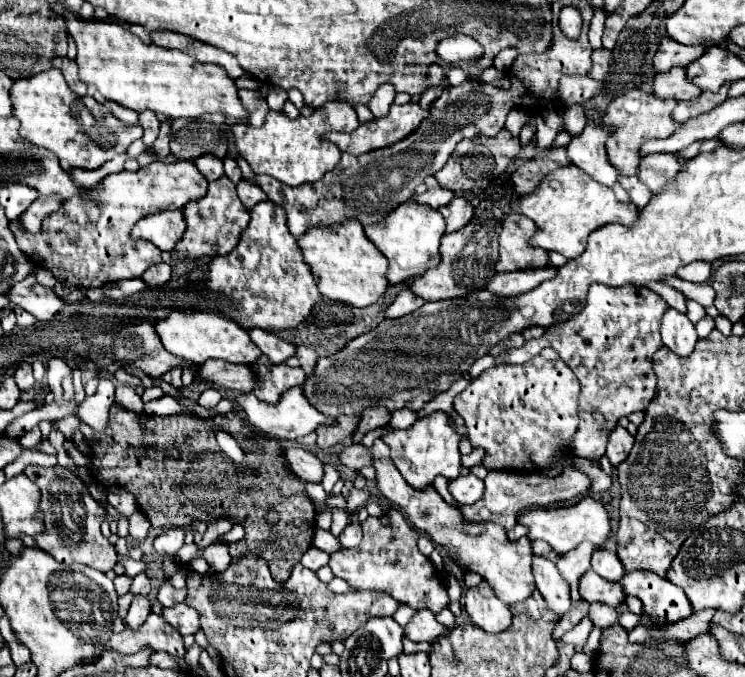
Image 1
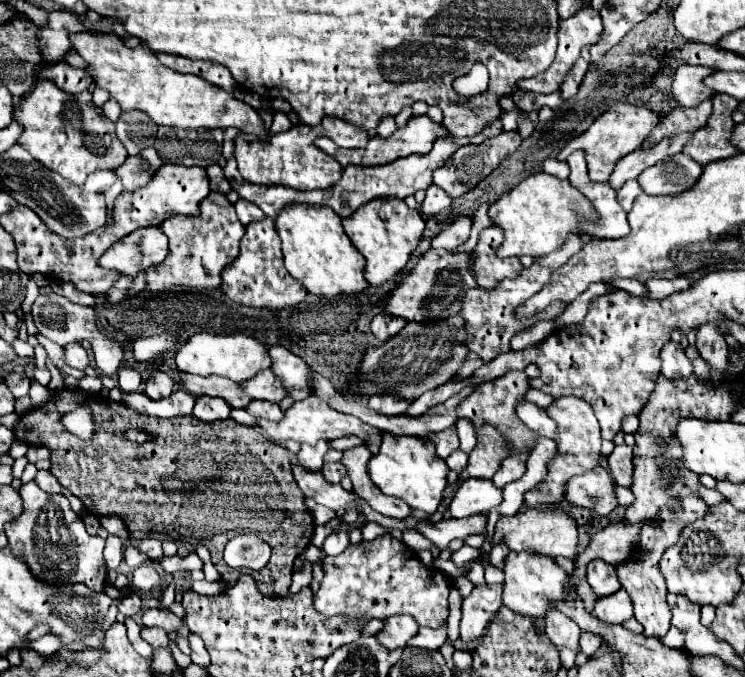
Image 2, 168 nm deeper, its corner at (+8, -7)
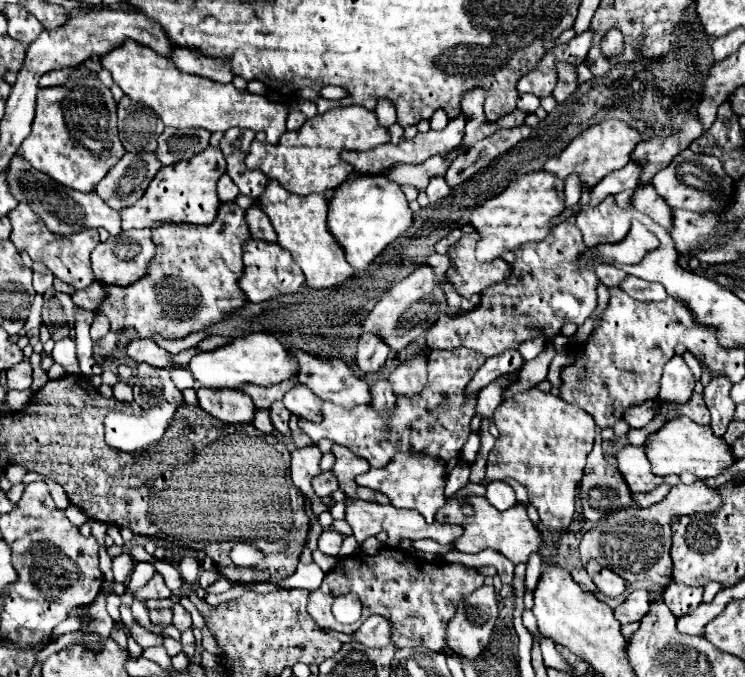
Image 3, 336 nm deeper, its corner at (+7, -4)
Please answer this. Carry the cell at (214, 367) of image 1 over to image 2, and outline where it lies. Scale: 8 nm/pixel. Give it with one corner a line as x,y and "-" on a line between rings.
271,369
259,371
259,375
249,379
247,383
241,383
241,387
253,399
265,399
265,401
271,401
271,403
281,403
289,395
287,389
283,387
283,383
273,375

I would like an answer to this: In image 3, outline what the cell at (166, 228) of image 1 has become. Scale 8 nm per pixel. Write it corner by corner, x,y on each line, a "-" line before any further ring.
132,228
118,236
110,236
106,242
92,250
92,270
98,280
116,286
130,286
148,274
148,264
156,256
156,244
152,242
152,228

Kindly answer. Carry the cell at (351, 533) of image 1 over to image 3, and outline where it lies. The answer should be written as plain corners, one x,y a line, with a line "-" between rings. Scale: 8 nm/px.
328,528
318,538
318,550
322,550
324,554
330,554
330,556
338,556
338,550
342,546
342,540
344,540
342,534
338,534
336,530

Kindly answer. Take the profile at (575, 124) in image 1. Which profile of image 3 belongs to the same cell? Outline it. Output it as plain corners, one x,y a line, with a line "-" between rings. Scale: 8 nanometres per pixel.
570,174
566,178
566,208
574,208
580,198
580,182
576,174

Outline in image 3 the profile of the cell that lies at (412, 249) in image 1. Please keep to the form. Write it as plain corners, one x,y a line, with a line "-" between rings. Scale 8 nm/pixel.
366,176
364,180
342,184
336,196
328,200
328,228
346,252
346,260
354,270
366,270
390,242
400,238
412,224
414,216
408,200
398,184
382,176

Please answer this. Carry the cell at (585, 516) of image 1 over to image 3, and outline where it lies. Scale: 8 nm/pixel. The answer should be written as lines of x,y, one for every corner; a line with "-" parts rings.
466,496
466,500
474,506
476,514
472,518
460,514
460,500
446,502
444,508
440,508
440,512
436,512
438,522
452,522
452,524
462,524
464,526
464,534
460,536
460,540
454,542
454,546
460,552
478,554
480,550
492,548
492,550
504,554
514,564
526,564
532,552
542,552
546,548
544,534
532,524
524,506
512,506
508,510
500,512
500,510
492,508
482,496

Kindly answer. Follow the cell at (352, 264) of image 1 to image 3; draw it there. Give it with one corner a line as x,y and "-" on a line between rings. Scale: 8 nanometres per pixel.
276,180
268,182
268,192
258,200
260,208
268,214
282,248
290,250
292,260
300,266
306,276
306,284
314,290
324,290
330,286
338,286
348,280
354,270
348,264
344,250
328,230
328,202
324,196
296,196
288,190
280,188

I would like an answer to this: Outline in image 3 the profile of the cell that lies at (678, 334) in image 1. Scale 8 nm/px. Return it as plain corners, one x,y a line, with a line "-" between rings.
678,354
670,358
664,366
664,374
660,380
660,400
668,400
674,404
686,404
694,392
694,374
688,368
686,360

